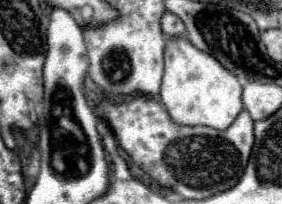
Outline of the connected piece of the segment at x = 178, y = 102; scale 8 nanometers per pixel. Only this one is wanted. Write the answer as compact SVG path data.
M187 37L167 41L165 75L163 75L159 97L177 125L187 125L187 127L205 125L213 129L229 127L241 110L245 109L243 105L245 83L247 81L235 77L209 53L193 47Z

